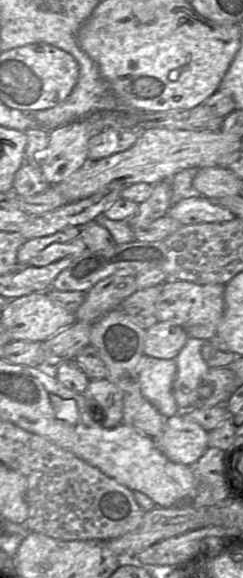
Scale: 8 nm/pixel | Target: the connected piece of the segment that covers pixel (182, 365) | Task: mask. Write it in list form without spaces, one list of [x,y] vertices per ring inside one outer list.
[[[189,337],[184,347],[175,358],[177,371],[172,384],[172,392],[179,408],[179,413],[183,410],[191,409],[199,400],[199,386],[202,377],[208,371],[209,367],[204,361],[201,349],[205,340]]]

